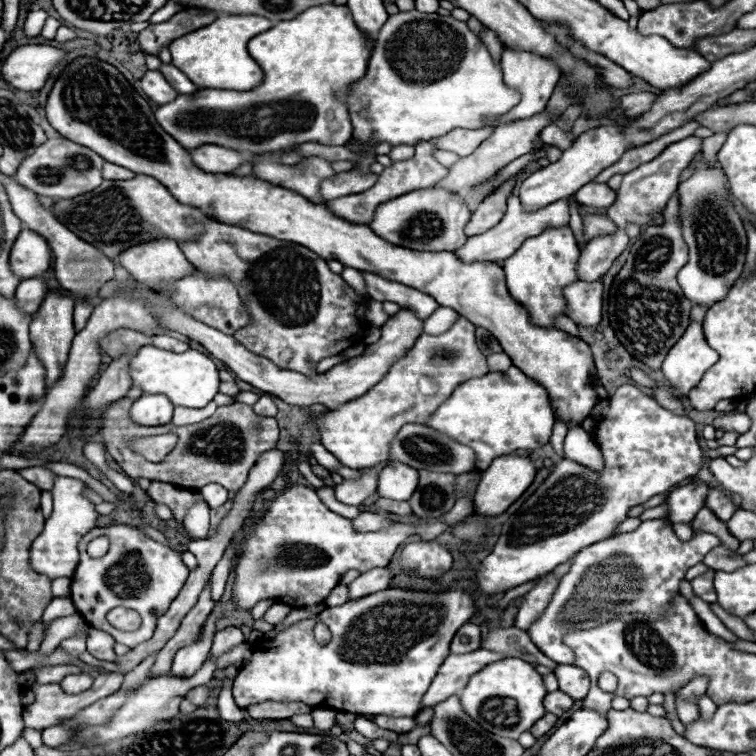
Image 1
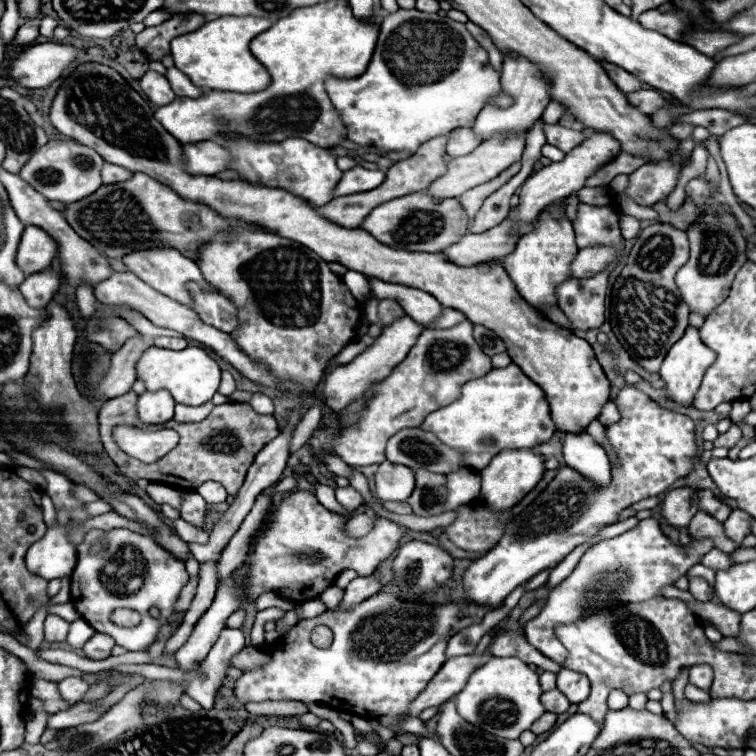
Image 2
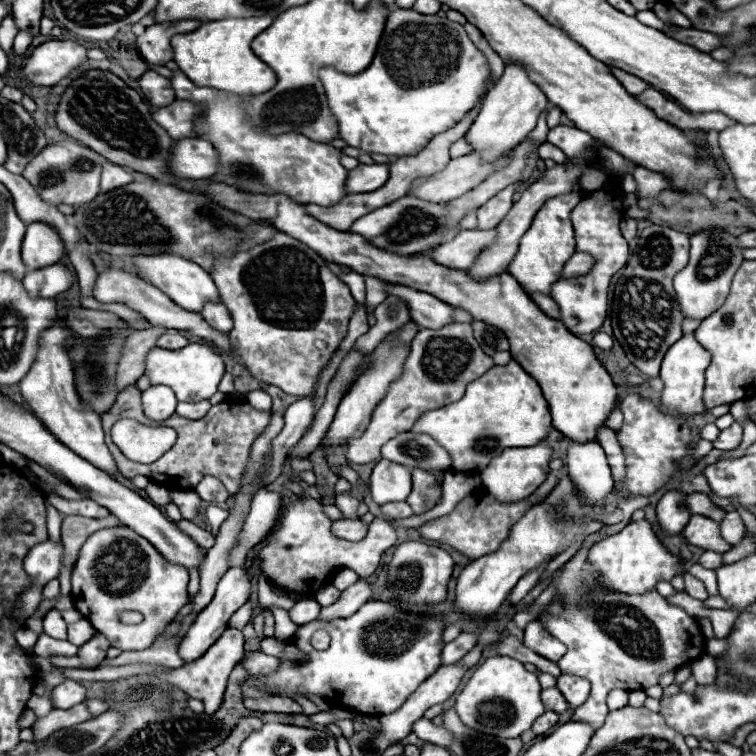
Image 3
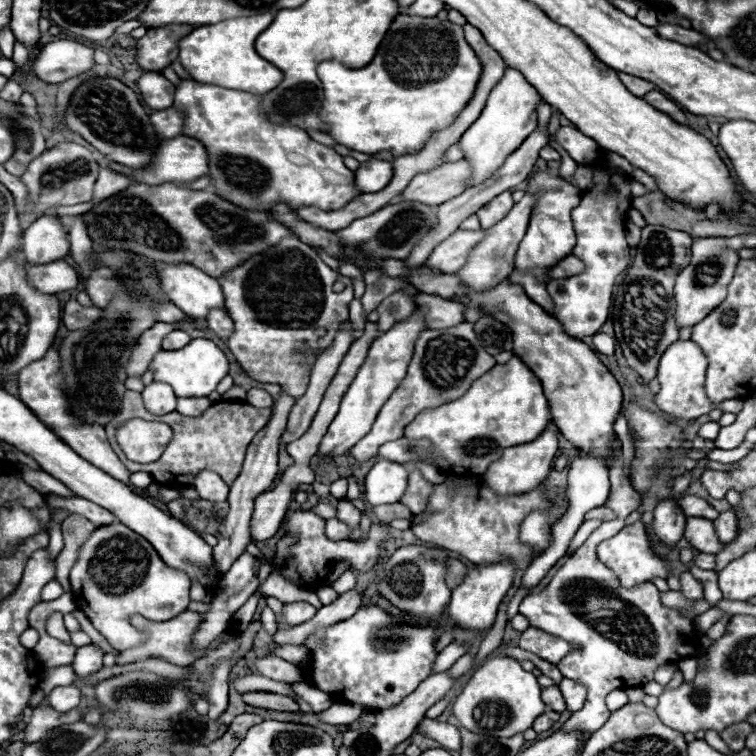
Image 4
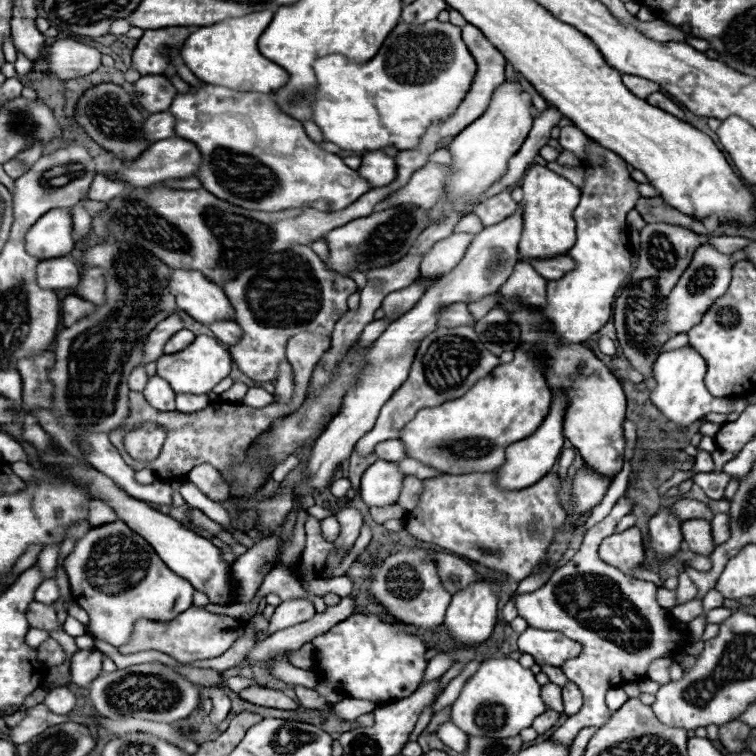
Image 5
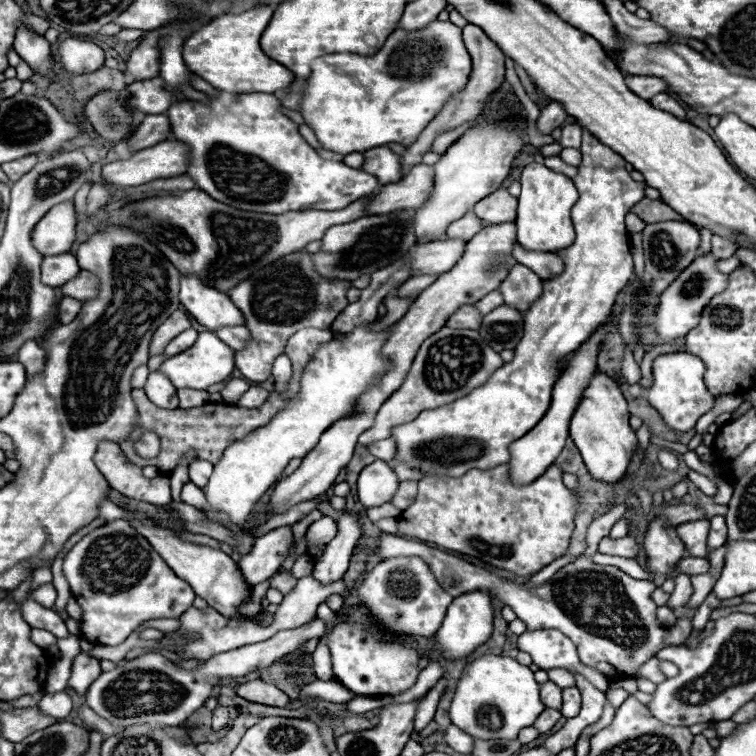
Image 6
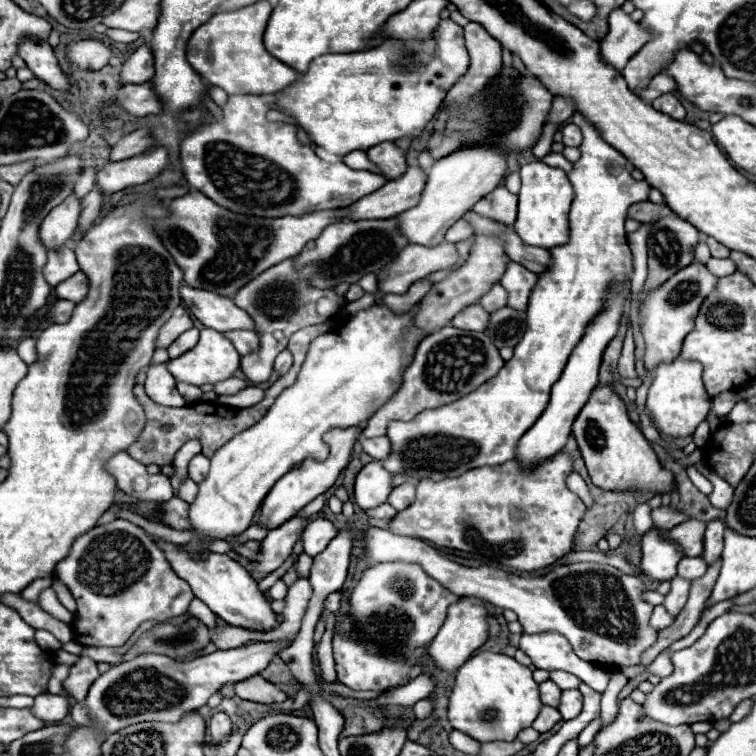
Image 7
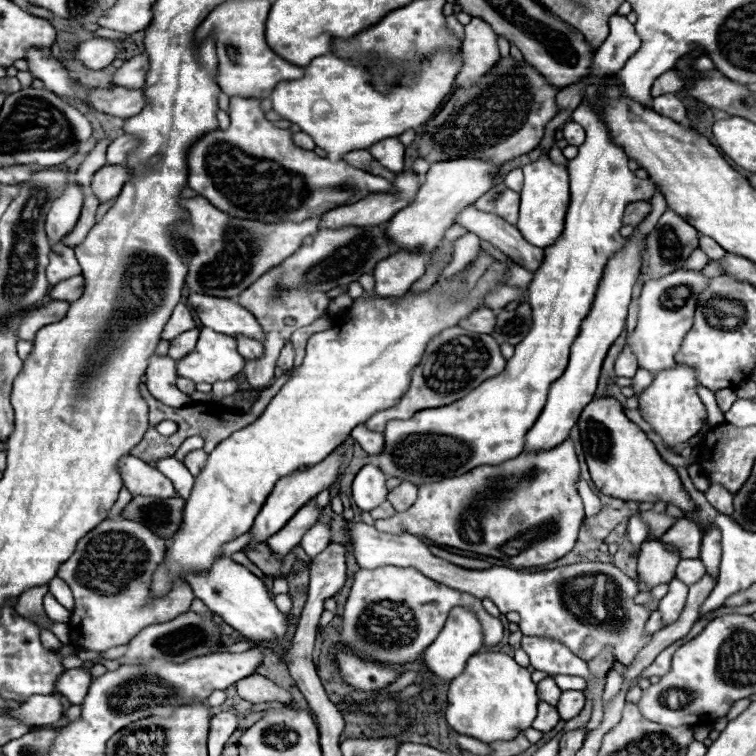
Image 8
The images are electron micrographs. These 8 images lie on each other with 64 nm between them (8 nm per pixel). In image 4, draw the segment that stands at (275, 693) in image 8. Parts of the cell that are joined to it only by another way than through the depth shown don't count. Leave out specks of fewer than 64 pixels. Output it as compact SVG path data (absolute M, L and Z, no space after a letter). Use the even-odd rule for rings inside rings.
M244 692L242 694L244 702L254 708L266 708L266 710L278 710L278 712L298 712L298 704L280 694L270 694L270 692Z

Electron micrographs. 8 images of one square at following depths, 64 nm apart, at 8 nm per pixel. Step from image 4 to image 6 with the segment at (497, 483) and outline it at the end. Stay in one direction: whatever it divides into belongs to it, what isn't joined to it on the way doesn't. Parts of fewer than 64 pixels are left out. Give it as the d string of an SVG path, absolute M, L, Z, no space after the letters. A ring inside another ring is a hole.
M602 326L600 330L596 330L578 348L576 356L572 358L572 364L570 364L568 372L562 374L556 380L556 384L554 384L552 402L550 402L550 408L544 414L544 418L526 436L522 436L520 440L516 440L516 442L510 444L510 448L508 448L510 450L508 470L510 470L512 484L528 484L528 482L536 480L536 476L540 476L540 472L544 472L544 468L548 468L548 464L554 464L556 462L556 458L562 452L562 448L566 444L566 438L568 438L568 422L570 422L570 416L576 410L576 406L578 406L578 402L582 398L584 388L588 386L590 378L596 372L596 356L598 356L598 350L600 350L602 342L604 342L604 336L606 336L606 328Z

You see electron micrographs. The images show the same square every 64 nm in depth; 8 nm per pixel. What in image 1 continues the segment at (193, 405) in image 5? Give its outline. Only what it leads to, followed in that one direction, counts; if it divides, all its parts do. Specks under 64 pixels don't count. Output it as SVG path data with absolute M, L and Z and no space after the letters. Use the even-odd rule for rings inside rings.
M210 402L208 406L204 408L174 408L174 416L172 416L172 422L170 424L176 424L176 426L188 426L188 424L198 424L200 420L206 420L208 416L212 416L212 412L216 410L218 406L214 402Z

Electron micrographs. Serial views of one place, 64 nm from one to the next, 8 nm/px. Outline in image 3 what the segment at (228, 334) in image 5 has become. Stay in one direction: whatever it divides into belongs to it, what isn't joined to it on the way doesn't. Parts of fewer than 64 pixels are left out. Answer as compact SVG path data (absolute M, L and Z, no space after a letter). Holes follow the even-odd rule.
M216 300L216 302L204 302L204 308L202 308L202 316L208 324L212 324L212 328L228 334L232 330L232 316L226 308L226 304L222 300Z

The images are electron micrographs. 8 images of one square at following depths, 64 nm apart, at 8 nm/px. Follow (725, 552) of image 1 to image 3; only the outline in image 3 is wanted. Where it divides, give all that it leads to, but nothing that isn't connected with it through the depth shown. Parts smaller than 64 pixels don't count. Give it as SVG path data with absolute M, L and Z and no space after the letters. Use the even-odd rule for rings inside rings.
M706 550L706 552L698 558L698 564L702 564L704 568L710 568L710 570L716 570L716 568L724 566L722 556L720 556L718 552L712 552L712 550Z

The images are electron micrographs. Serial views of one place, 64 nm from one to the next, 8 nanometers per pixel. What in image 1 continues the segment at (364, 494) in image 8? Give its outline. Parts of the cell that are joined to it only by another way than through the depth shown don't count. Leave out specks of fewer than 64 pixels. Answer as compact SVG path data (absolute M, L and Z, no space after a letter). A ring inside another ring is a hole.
M388 464L378 478L378 494L390 500L408 500L418 486L418 472L408 464Z

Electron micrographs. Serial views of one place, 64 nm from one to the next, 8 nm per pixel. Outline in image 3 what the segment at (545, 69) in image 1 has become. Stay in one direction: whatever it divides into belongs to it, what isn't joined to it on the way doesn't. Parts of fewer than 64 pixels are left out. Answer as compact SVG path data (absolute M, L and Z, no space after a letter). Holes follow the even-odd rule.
M506 64L504 74L494 84L494 88L486 94L482 108L472 128L468 130L466 138L474 150L480 150L486 162L492 162L500 158L502 152L518 146L528 136L528 132L534 130L536 120L540 112L546 110L546 106L548 106L548 98L544 96L540 86L528 78L528 72L520 64Z

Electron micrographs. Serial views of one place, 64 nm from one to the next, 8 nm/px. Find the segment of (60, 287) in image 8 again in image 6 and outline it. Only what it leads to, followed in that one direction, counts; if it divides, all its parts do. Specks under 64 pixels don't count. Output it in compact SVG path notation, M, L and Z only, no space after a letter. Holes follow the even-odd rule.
M80 270L80 274L70 280L68 284L64 284L60 290L64 292L64 296L70 296L70 298L76 298L76 300L92 300L96 298L96 292L98 292L98 286L100 286L100 280L96 280L96 276L92 276L92 272L84 272Z

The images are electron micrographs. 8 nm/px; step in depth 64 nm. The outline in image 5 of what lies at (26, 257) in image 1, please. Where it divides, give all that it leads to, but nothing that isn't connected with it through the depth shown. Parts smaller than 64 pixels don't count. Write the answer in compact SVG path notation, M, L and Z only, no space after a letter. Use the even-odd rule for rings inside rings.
M64 208L46 212L28 232L26 248L32 256L48 260L48 256L68 256L74 248L72 216Z

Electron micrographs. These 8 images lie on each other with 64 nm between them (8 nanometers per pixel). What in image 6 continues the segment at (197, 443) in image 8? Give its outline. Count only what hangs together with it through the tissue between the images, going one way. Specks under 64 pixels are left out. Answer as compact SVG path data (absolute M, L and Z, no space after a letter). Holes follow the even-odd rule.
M187 452L182 457L180 464L175 468L175 471L171 473L170 478L170 487L171 487L171 495L173 501L181 501L180 494L183 485L189 481L188 475L188 466L189 460L195 456L195 452Z

